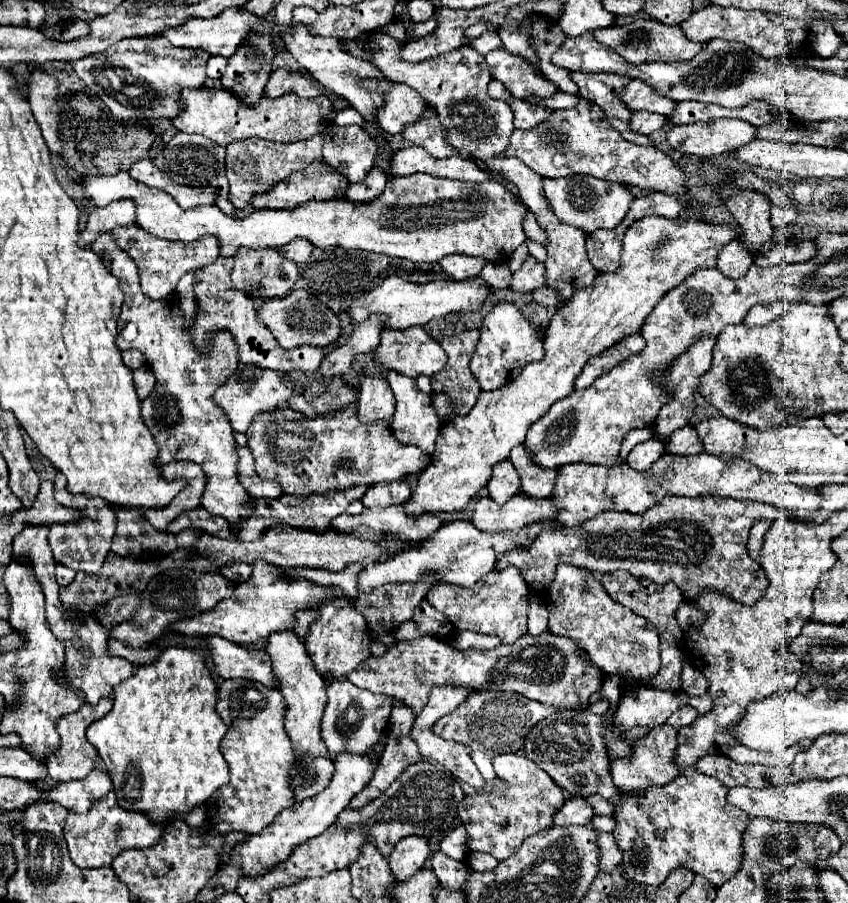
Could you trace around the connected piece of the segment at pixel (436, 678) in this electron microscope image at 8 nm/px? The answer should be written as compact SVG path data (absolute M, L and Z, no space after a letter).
M545 632L541 636L521 636L515 644L501 644L493 650L457 650L431 636L423 636L411 642L395 642L383 656L371 656L363 660L347 680L359 688L375 694L385 694L393 700L403 702L413 710L415 716L423 710L429 694L435 686L463 686L473 692L479 690L503 690L517 692L529 700L555 706L555 708L587 708L589 712L603 714L605 702L591 702L591 696L601 686L601 670L597 672L589 664L575 640Z

